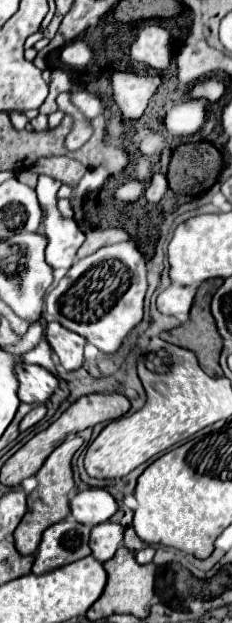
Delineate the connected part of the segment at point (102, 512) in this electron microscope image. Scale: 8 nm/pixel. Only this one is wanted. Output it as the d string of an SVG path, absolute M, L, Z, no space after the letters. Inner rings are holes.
M100 487L86 489L70 501L72 517L78 523L86 523L90 527L108 521L116 513L116 509L118 505L114 497L106 489L100 489Z

